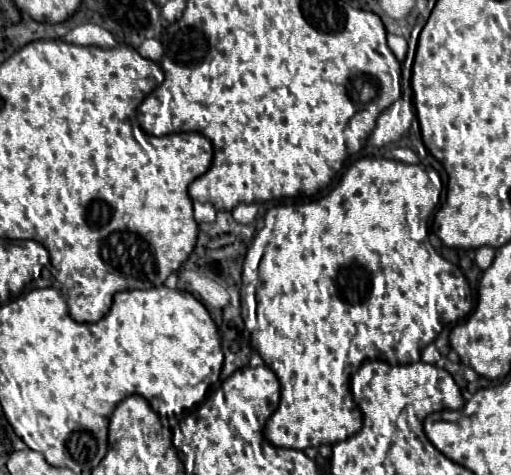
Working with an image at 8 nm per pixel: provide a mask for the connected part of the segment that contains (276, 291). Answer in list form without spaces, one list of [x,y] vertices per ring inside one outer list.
[[[359,158],[353,162],[347,172],[341,176],[339,184],[323,198],[311,200],[305,204],[281,204],[272,207],[264,216],[263,228],[271,230],[269,242],[263,250],[263,256],[257,266],[259,274],[259,284],[255,286],[253,294],[243,294],[243,267],[242,267],[242,287],[241,287],[241,316],[244,320],[245,329],[249,332],[252,346],[257,348],[265,364],[277,374],[281,382],[281,402],[275,414],[267,420],[265,424],[265,438],[281,448],[297,448],[305,450],[309,446],[323,446],[323,444],[337,444],[353,434],[357,434],[363,426],[363,414],[359,406],[353,400],[351,394],[351,376],[359,370],[359,366],[365,360],[373,360],[379,356],[377,350],[381,350],[381,358],[391,364],[411,364],[421,358],[421,350],[431,344],[437,334],[443,330],[445,324],[457,322],[461,318],[467,318],[473,310],[471,302],[471,292],[469,284],[464,274],[457,266],[443,258],[440,253],[431,246],[429,241],[428,220],[435,214],[432,213],[441,208],[446,202],[446,198],[439,198],[443,190],[443,183],[439,173],[426,168],[422,164],[405,164],[397,160],[387,160],[387,158]]]

